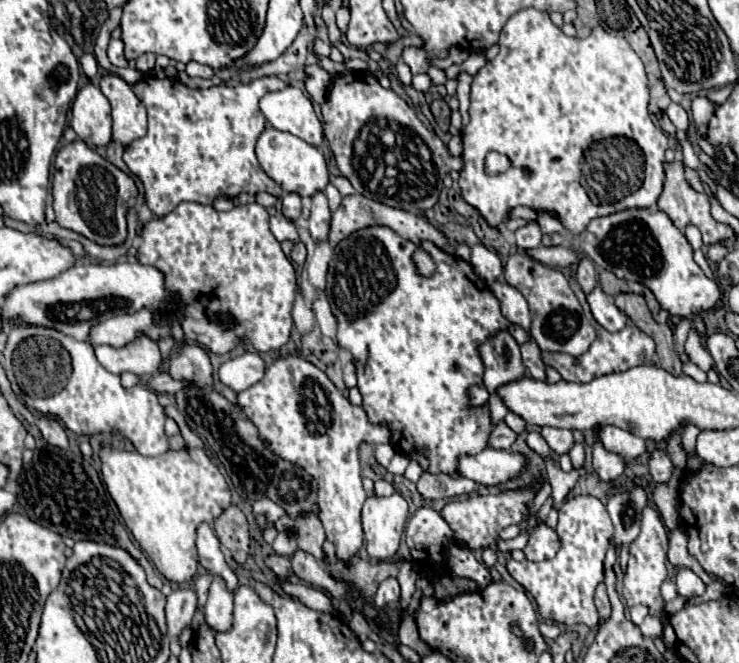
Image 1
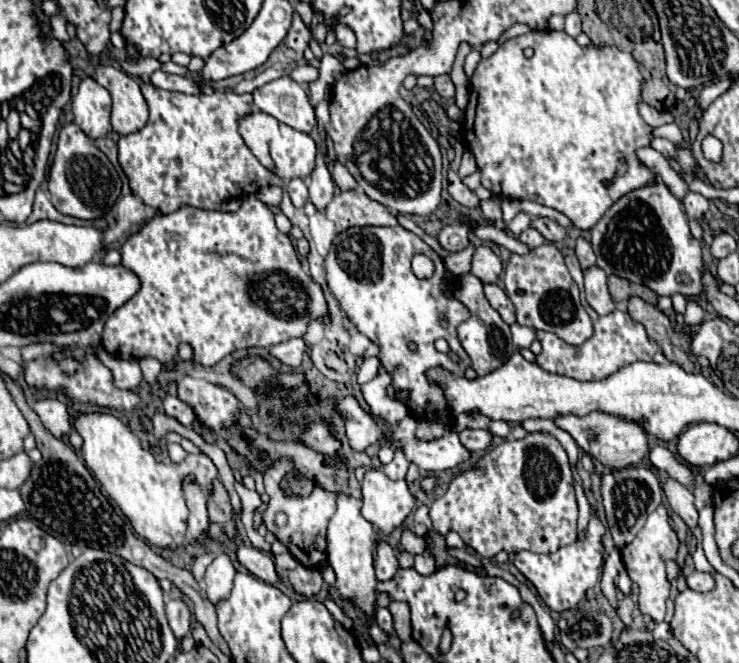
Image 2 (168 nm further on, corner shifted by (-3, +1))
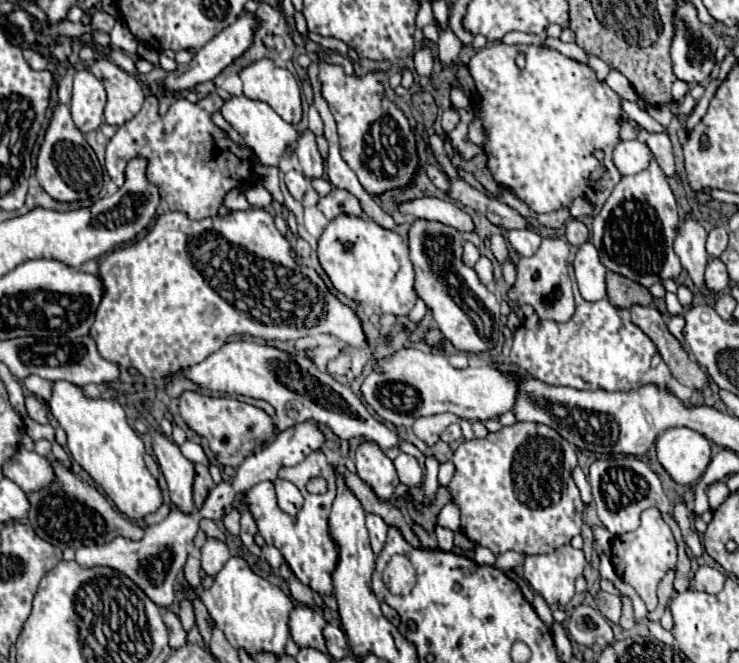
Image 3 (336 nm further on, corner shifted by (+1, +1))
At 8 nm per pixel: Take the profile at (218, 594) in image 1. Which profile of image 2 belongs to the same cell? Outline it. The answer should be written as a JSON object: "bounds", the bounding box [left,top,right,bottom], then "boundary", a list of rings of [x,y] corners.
{"bounds":[205,554,235,606],"boundary":[[[219,554],[213,564],[207,568],[205,574],[205,586],[207,586],[207,598],[211,600],[213,606],[219,602],[227,600],[233,588],[233,578],[235,578],[235,568],[229,560],[227,554]]]}

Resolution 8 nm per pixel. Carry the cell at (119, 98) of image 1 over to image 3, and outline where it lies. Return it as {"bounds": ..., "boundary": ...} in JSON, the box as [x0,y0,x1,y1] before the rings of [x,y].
{"bounds":[89,58,145,126],"boundary":[[[99,58],[89,68],[105,84],[107,90],[107,106],[105,106],[107,124],[121,126],[129,118],[133,118],[137,110],[141,110],[145,94],[135,76],[127,74],[109,58]]]}

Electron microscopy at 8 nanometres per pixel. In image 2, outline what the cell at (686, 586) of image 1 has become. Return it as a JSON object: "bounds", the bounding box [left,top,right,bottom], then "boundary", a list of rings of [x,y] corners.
{"bounds":[687,570,715,592],"boundary":[[[695,570],[695,572],[691,572],[687,576],[687,586],[691,590],[695,590],[695,592],[709,592],[709,590],[713,590],[715,580],[713,580],[711,574],[703,574],[703,572]]]}

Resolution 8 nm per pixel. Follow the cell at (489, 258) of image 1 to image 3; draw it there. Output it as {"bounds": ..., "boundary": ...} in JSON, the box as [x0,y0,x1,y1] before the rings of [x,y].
{"bounds":[473,256,493,286],"boundary":[[[481,256],[479,262],[477,262],[473,268],[475,268],[479,280],[481,280],[485,286],[491,286],[491,284],[493,284],[493,266],[491,266],[491,262],[489,262],[485,256]]]}

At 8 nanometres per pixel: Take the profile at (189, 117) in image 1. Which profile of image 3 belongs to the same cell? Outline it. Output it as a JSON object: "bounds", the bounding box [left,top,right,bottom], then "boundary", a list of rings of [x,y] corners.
{"bounds":[105,94,257,220],"boundary":[[[209,94],[207,98],[199,100],[199,104],[191,104],[179,96],[171,104],[169,112],[161,116],[157,110],[157,98],[147,96],[143,108],[129,122],[119,126],[117,134],[107,144],[105,170],[111,180],[121,186],[121,182],[125,182],[125,162],[129,158],[143,156],[149,160],[147,176],[159,186],[161,198],[169,210],[183,212],[191,220],[217,216],[223,196],[231,188],[247,190],[257,180],[253,172],[253,152],[239,148],[227,136],[227,132],[215,126],[209,118],[211,112],[221,108],[221,102],[223,100],[217,94]]]}

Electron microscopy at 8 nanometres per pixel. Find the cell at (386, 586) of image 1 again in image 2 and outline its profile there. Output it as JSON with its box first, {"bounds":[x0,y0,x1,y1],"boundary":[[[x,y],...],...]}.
{"bounds":[375,542,399,582],"boundary":[[[381,542],[377,548],[377,560],[375,560],[375,574],[379,582],[391,580],[399,570],[399,562],[395,558],[393,548],[387,542]]]}

